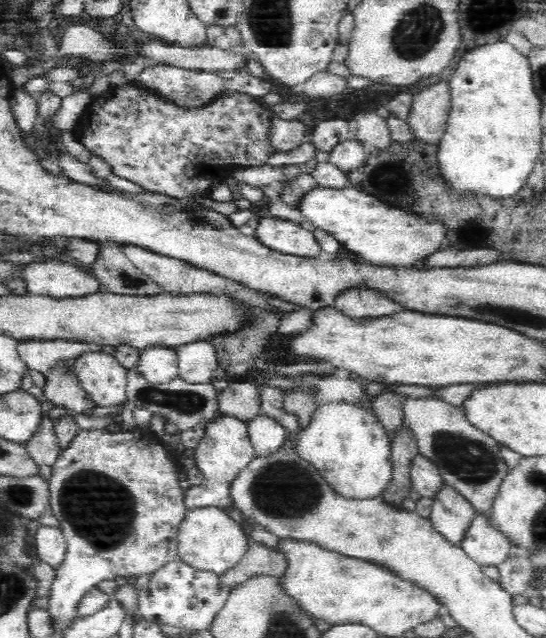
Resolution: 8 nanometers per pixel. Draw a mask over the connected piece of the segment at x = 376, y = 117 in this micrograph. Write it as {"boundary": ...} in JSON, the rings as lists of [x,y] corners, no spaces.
{"boundary":[[[365,111],[356,115],[358,128],[356,139],[367,145],[369,149],[389,148],[393,144],[393,137],[387,125],[376,111]]]}

